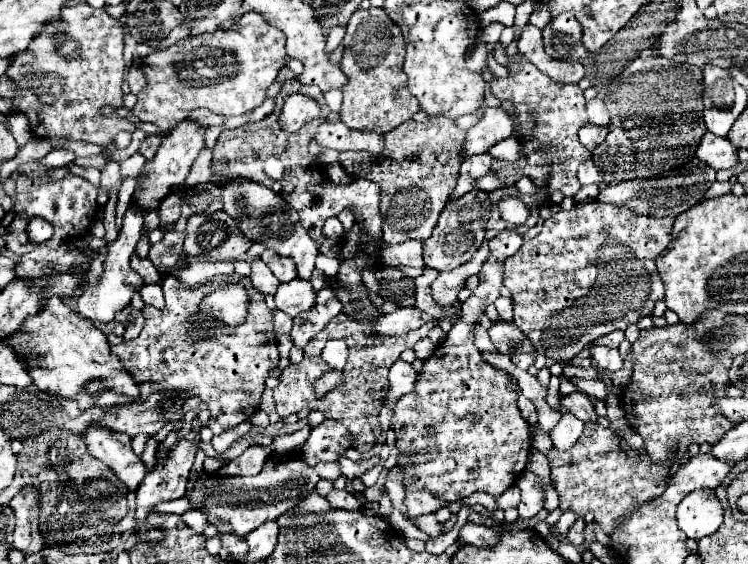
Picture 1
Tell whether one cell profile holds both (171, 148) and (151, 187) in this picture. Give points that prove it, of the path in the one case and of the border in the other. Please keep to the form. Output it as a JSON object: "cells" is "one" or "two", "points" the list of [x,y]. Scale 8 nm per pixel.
{"cells":"one","points":[[163,169]]}

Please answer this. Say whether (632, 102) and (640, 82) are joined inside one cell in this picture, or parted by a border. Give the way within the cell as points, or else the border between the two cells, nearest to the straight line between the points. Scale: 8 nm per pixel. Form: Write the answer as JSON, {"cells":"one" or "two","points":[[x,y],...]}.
{"cells":"one","points":[[637,92]]}

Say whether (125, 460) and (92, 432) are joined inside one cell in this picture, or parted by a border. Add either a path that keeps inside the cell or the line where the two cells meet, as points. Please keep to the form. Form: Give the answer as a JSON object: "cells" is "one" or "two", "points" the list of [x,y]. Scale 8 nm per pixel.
{"cells":"one","points":[[100,437]]}

